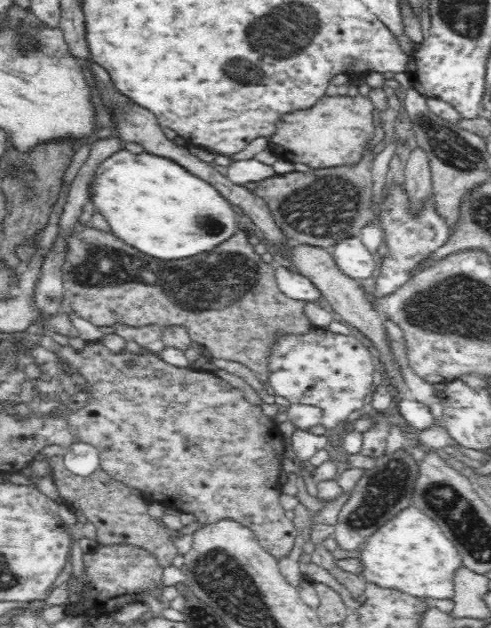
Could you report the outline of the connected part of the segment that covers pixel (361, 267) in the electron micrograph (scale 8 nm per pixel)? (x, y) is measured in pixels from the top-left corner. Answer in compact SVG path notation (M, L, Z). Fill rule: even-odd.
M358 236L345 237L337 241L329 252L339 271L354 280L361 282L377 269L377 259L374 259L376 254L370 252Z

